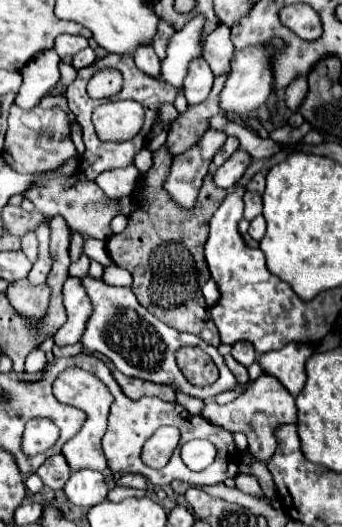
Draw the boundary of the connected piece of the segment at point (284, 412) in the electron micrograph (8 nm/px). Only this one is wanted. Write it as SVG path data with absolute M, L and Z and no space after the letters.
M262 373L256 381L246 385L242 395L236 397L232 403L218 405L212 399L206 401L200 415L206 421L210 421L212 425L222 427L230 433L236 433L236 431L244 433L248 439L248 453L254 457L254 461L268 465L276 451L274 429L284 423L296 423L296 403L294 403L294 397L288 395L288 391L284 391L284 387L280 387L280 381L276 377Z

